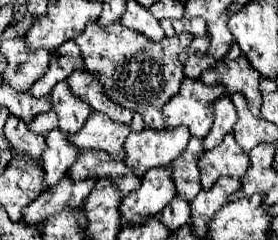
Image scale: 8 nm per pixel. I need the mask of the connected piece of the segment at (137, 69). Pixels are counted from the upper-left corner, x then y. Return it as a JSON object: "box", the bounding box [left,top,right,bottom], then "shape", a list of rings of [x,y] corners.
{"box":[75,23,193,129],"shape":[[[113,23],[109,27],[89,25],[89,29],[85,29],[85,33],[75,39],[75,43],[81,49],[87,71],[97,75],[105,95],[109,95],[113,103],[139,113],[145,127],[161,129],[161,109],[173,95],[177,95],[177,89],[183,81],[183,65],[179,61],[179,53],[189,47],[191,39],[193,35],[183,33],[175,37],[163,37],[161,41],[149,41],[141,33],[135,33],[121,23]]]}

